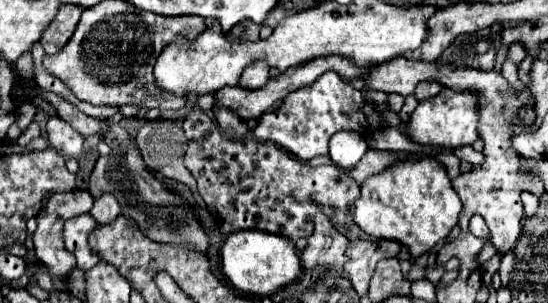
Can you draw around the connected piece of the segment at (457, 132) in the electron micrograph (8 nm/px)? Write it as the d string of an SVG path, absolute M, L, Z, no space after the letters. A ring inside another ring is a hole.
M442 88L440 94L422 100L418 108L410 114L408 120L408 134L414 142L420 144L430 144L430 146L466 146L474 144L478 140L478 116L480 116L480 104L478 104L478 94L464 90L456 92L450 88Z

